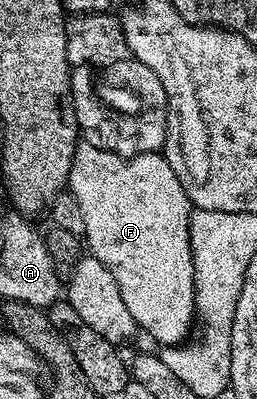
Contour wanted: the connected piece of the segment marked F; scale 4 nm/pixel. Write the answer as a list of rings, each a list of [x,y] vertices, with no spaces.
[[[81,142],[75,147],[71,169],[69,170],[69,178],[67,179],[67,188],[69,195],[75,199],[77,206],[81,206],[81,218],[85,222],[85,244],[89,247],[90,255],[96,256],[101,263],[109,270],[109,274],[113,274],[113,278],[117,282],[117,286],[121,290],[121,302],[125,302],[125,306],[129,309],[129,314],[133,314],[133,322],[140,329],[143,328],[159,343],[159,346],[174,346],[184,343],[188,339],[189,333],[192,331],[193,321],[196,319],[195,314],[195,267],[193,266],[193,254],[191,253],[191,239],[189,238],[189,222],[193,205],[189,197],[185,194],[185,190],[181,186],[181,182],[177,182],[177,174],[173,174],[173,166],[169,166],[167,157],[159,152],[146,152],[145,154],[137,154],[136,156],[118,156],[109,150],[101,150],[92,144]]]

